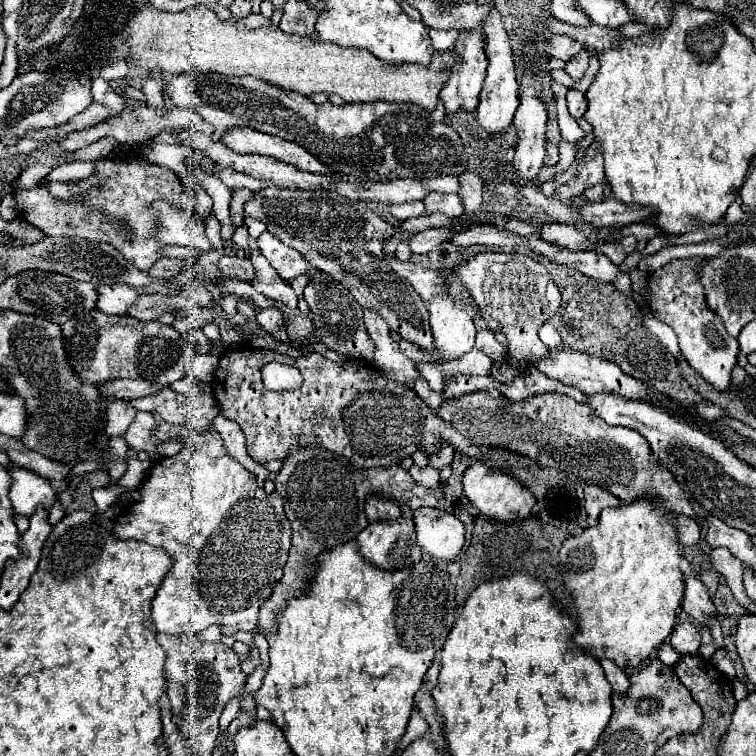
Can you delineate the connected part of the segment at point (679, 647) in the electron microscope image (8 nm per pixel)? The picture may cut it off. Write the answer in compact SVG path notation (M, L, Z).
M690 621L676 623L676 627L674 627L672 635L670 635L670 645L682 655L698 653L698 647L700 647L700 631L698 631L698 627L692 625Z

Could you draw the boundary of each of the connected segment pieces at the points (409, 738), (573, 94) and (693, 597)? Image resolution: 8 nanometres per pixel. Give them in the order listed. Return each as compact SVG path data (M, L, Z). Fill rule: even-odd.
M414 713L412 717L410 717L410 721L408 721L408 727L406 727L406 733L402 735L402 739L397 747L397 750L403 751L416 739L416 737L424 737L428 733L428 723L418 715L418 713Z
M570 89L566 97L568 97L568 111L570 115L576 120L580 119L586 113L586 109L588 109L586 95L583 92Z
M686 575L684 583L686 583L686 591L684 591L682 609L690 617L694 617L700 625L710 627L710 621L716 617L716 607L710 601L710 595L708 595L704 583L696 575Z

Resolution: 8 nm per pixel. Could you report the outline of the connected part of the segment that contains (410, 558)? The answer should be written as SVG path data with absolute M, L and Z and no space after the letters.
M406 507L402 509L402 517L400 521L396 519L380 519L382 523L370 523L360 535L358 535L358 545L360 545L360 553L376 567L380 569L400 569L400 567L408 567L412 563L418 563L422 559L422 549L418 545L416 539L416 531L414 531L414 519L412 519L412 511Z

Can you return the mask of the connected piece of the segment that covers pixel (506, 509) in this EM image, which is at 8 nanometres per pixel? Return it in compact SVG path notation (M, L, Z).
M474 463L464 471L464 493L480 509L482 515L500 519L500 521L514 521L520 517L528 517L536 499L528 487L524 487L518 479L506 475L500 469L486 467L484 463Z

